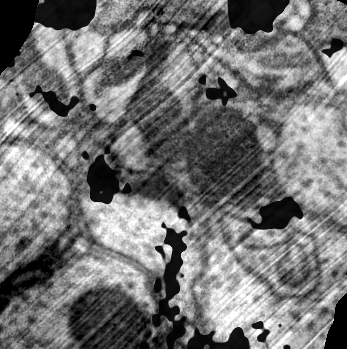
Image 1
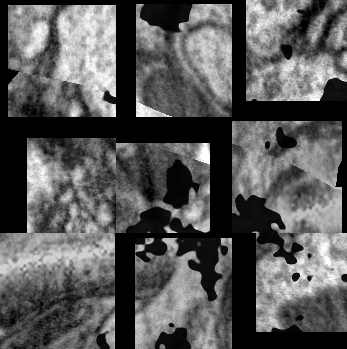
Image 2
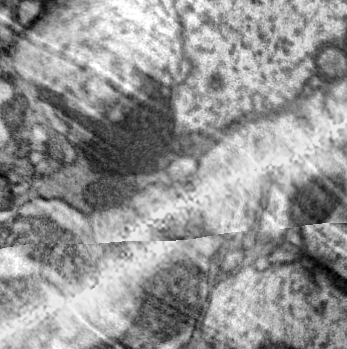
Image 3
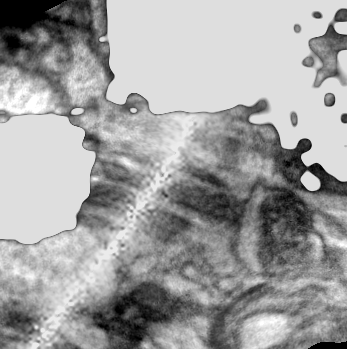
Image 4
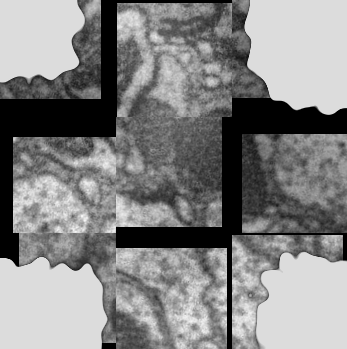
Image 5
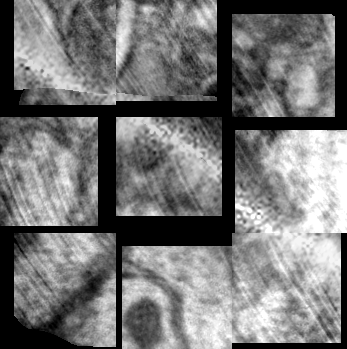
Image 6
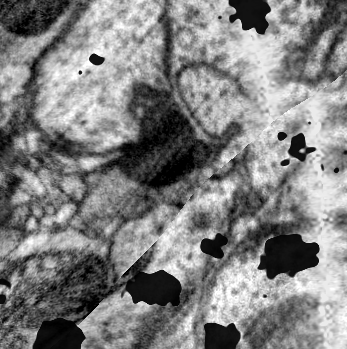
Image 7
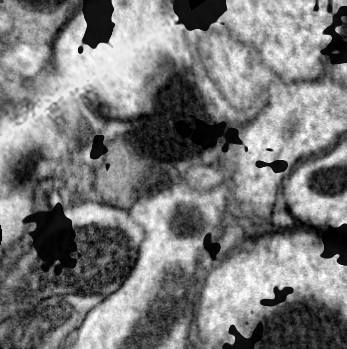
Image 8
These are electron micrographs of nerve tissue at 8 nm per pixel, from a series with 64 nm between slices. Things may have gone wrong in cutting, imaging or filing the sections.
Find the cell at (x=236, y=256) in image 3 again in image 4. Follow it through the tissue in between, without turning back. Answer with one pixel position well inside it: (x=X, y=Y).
(x=267, y=130)

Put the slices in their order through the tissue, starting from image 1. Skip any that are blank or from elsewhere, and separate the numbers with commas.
1, 5, 4, 3, 6, 8, 7, 2

